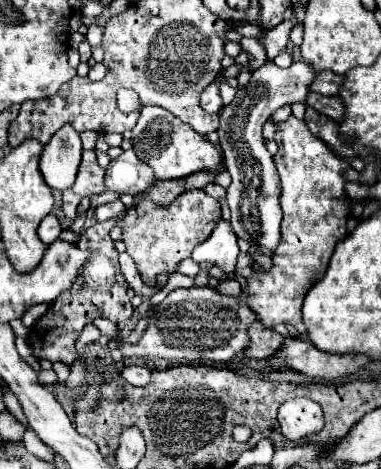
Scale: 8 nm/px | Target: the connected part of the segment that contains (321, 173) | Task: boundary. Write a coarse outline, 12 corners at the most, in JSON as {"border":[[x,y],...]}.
{"border":[[305,121],[275,125],[281,243],[247,279],[265,327],[303,297],[347,237],[345,171]]}

